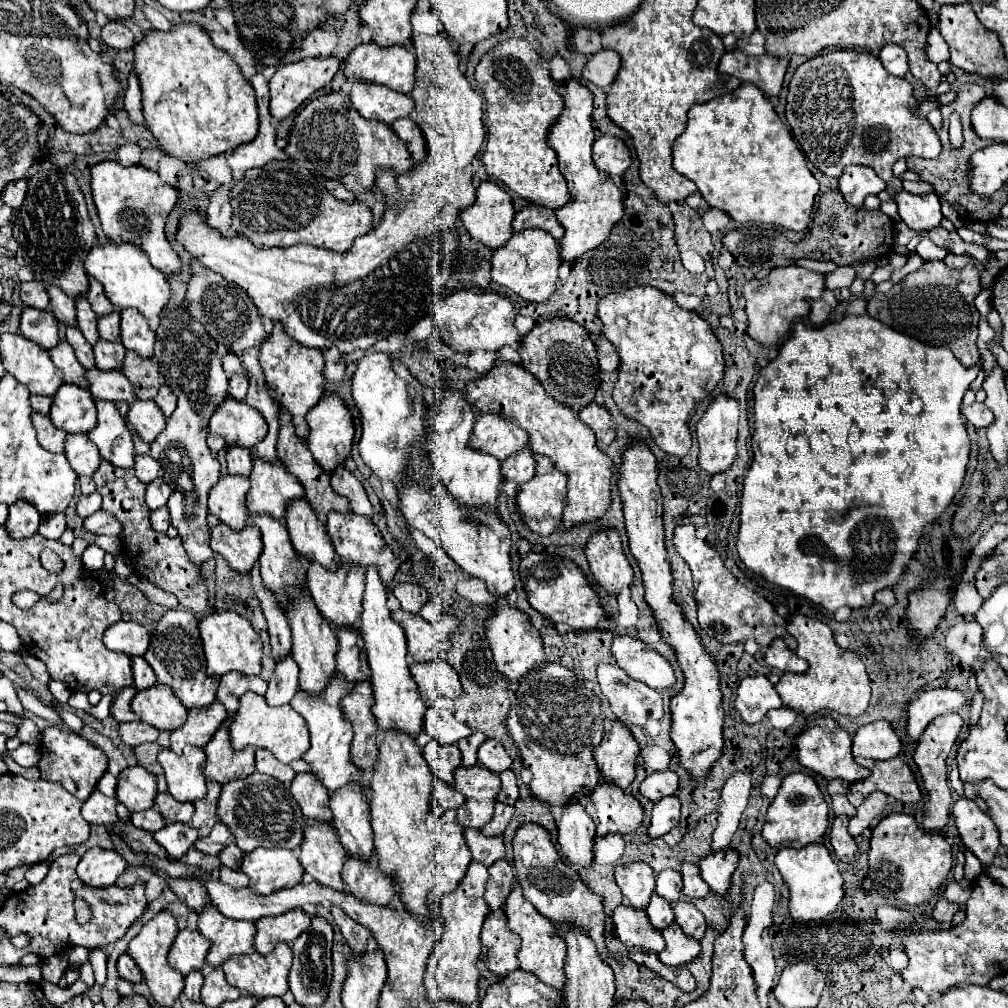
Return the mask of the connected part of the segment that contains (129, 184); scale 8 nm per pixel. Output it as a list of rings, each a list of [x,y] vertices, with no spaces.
[[[105,160],[91,168],[91,190],[103,232],[111,242],[133,242],[143,248],[155,268],[165,274],[175,274],[181,268],[179,256],[169,246],[163,224],[177,204],[177,190],[165,184],[155,170],[145,166],[121,166],[119,162]]]

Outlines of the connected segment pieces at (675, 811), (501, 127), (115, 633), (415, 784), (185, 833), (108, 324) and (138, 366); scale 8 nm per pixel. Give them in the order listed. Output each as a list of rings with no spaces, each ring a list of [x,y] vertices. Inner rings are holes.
[[[677,796],[663,798],[653,806],[653,816],[651,816],[651,826],[649,826],[649,836],[659,838],[673,828],[679,826],[679,816],[681,816],[681,804]]]
[[[505,40],[481,58],[475,82],[485,96],[487,142],[481,156],[485,172],[537,206],[553,210],[565,206],[567,182],[557,168],[557,154],[547,144],[549,126],[563,112],[563,98],[543,58],[527,40]]]
[[[125,620],[111,624],[103,634],[103,642],[109,650],[125,652],[129,656],[143,656],[147,652],[149,638],[149,632],[141,624]]]
[[[405,732],[383,734],[377,754],[377,766],[371,780],[371,828],[375,834],[375,856],[383,872],[395,874],[401,888],[401,900],[411,910],[417,912],[419,920],[427,922],[429,906],[427,894],[433,888],[433,834],[425,828],[427,812],[431,806],[431,776],[427,760],[423,760],[423,748],[417,744],[415,736]]]
[[[171,822],[165,828],[161,828],[159,832],[153,834],[155,840],[167,850],[167,854],[175,860],[183,858],[187,854],[187,850],[195,844],[195,840],[199,838],[199,834],[195,832],[195,828],[191,828],[189,824],[179,824],[179,822]]]
[[[119,310],[109,316],[99,316],[99,334],[103,340],[109,342],[121,342],[121,330],[119,330]]]
[[[127,350],[125,354],[125,366],[123,366],[123,374],[131,380],[131,384],[135,386],[135,394],[137,398],[143,400],[153,400],[161,388],[161,374],[159,374],[159,366],[153,358],[143,358],[137,352]]]

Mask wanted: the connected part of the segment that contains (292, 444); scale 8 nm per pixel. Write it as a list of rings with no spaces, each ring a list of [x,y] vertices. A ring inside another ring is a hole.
[[[279,408],[279,424],[281,424],[281,430],[279,430],[279,438],[277,438],[277,456],[279,456],[279,460],[283,460],[285,468],[287,468],[291,474],[295,474],[297,480],[303,484],[303,488],[305,488],[305,498],[309,500],[309,504],[313,506],[313,510],[317,512],[317,516],[323,520],[329,510],[349,512],[349,502],[347,502],[347,498],[343,498],[341,494],[337,494],[337,492],[331,488],[331,482],[329,482],[327,472],[313,460],[307,442],[295,434],[295,428],[293,428],[293,424],[291,424],[291,414],[289,414],[287,408]]]

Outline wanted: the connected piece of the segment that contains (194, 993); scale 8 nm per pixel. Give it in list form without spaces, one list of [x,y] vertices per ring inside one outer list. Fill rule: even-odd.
[[[191,972],[185,976],[185,996],[189,1000],[201,1002],[201,988],[203,988],[203,972]]]

